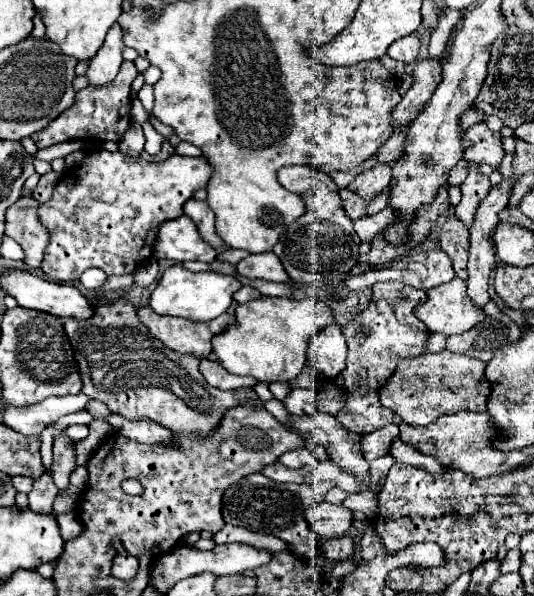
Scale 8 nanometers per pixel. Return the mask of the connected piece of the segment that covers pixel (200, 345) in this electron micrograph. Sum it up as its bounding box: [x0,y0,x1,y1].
[138,307,234,359]

